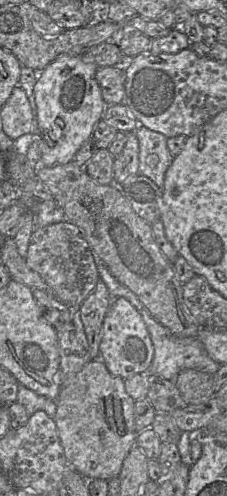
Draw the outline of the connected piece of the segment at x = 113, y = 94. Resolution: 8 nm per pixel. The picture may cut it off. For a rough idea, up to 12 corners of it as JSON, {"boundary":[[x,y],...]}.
{"boundary":[[128,60],[98,67],[95,79],[107,105],[122,104]]}

